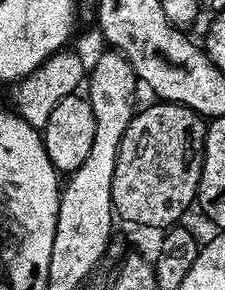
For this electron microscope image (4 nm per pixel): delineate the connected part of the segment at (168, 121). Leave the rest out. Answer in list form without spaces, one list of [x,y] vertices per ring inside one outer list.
[[[153,104],[135,112],[121,139],[112,177],[112,201],[119,220],[164,231],[176,225],[197,198],[207,124],[185,105]]]

